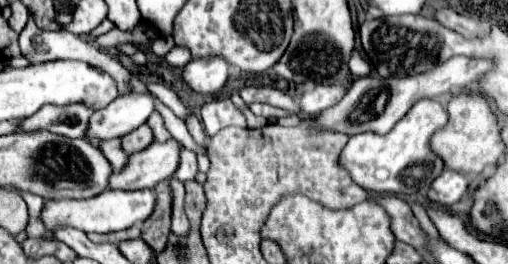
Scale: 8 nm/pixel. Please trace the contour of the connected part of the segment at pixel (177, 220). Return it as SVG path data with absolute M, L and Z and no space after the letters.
M172 177L172 193L174 193L174 205L172 205L172 231L180 237L186 237L190 233L190 219L186 217L186 211L184 211L184 185Z

